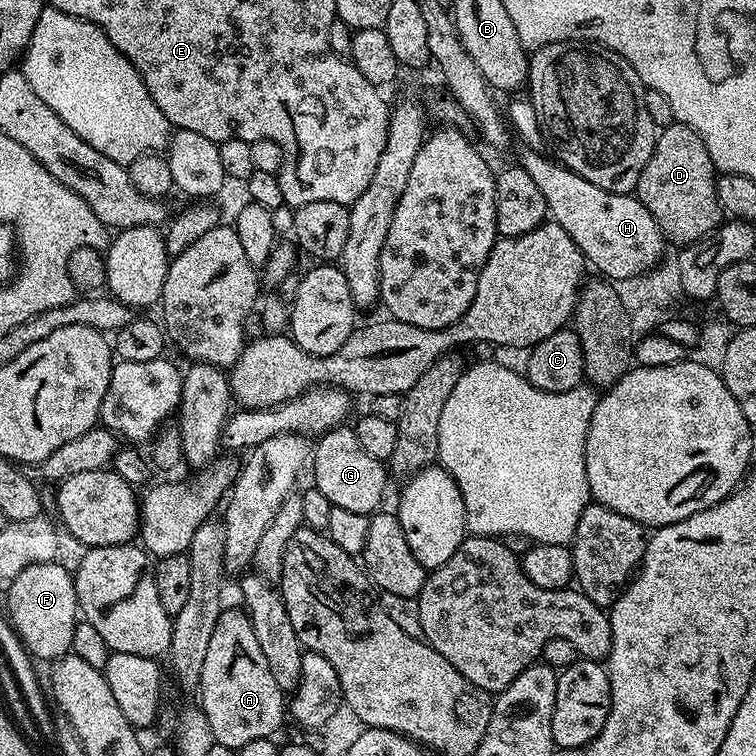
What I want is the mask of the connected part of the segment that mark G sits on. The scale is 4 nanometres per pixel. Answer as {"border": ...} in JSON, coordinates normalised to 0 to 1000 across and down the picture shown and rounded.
{"border":[[[466,563],[438,566],[417,583],[410,598],[410,624],[415,644],[434,660],[442,672],[468,675],[468,680],[491,680],[504,671],[508,649],[513,646],[516,624],[504,610],[489,606],[474,586]]]}

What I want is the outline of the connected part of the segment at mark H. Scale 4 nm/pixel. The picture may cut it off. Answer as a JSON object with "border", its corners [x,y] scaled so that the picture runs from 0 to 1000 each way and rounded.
{"border":[[[698,194],[688,196],[687,221],[706,235],[717,262],[722,262],[725,286],[765,325],[774,345],[790,354],[795,366],[810,373],[829,372],[866,356],[880,343],[881,319],[873,308],[870,294],[849,272],[840,258],[824,254],[803,254],[770,235],[763,228],[753,228],[746,218],[724,205],[708,201]]]}

